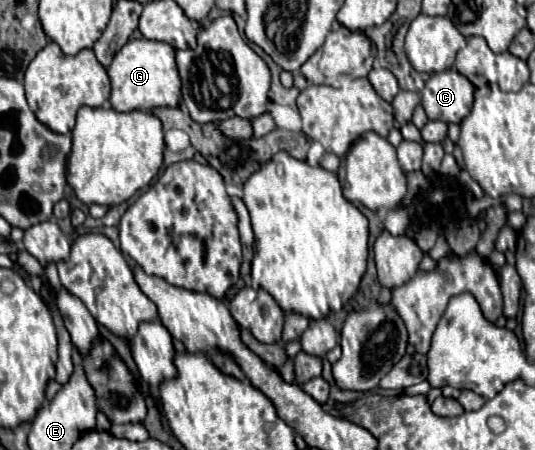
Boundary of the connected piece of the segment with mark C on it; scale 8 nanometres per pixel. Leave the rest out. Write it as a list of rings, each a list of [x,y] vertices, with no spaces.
[[[455,68],[431,74],[421,92],[421,106],[429,120],[461,122],[473,104],[473,84]]]

